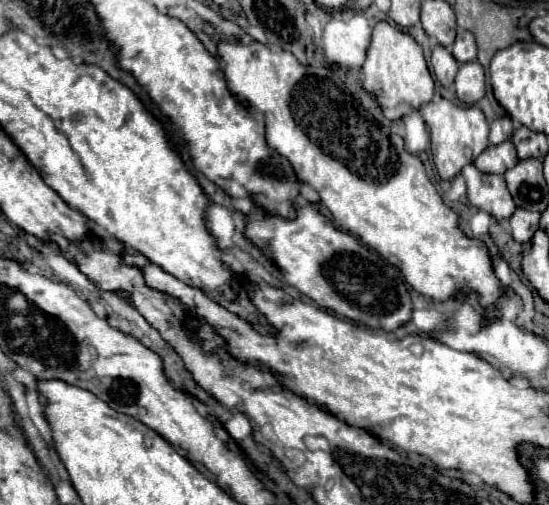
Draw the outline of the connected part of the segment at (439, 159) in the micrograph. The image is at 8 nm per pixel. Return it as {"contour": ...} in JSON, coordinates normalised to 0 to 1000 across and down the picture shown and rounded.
{"contour":[[[798,196],[765,216],[787,267],[787,315],[798,335],[801,354],[823,358],[845,327],[863,323],[863,315],[889,291],[889,240],[871,212],[838,212],[816,196]]]}

